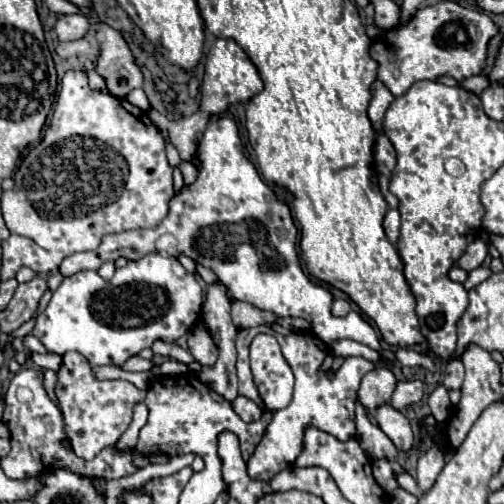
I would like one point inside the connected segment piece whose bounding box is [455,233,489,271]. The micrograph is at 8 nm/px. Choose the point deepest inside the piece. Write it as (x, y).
(474, 254)

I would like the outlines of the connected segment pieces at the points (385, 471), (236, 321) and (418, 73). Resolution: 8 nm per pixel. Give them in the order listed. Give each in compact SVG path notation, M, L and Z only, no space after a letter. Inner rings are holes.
M377 459L373 461L373 477L377 479L379 487L385 491L385 493L391 493L395 487L397 487L397 481L393 477L393 469L389 465L387 459Z
M233 301L231 305L231 317L233 325L237 329L249 329L249 327L259 327L259 325L271 325L277 315L271 311L261 311L249 303L243 301Z
M441 1L431 7L419 9L407 23L401 23L389 31L383 31L381 37L373 39L369 47L371 59L377 61L377 77L385 83L385 87L395 95L403 95L415 81L423 79L437 79L437 77L455 77L457 81L479 75L485 67L485 57L487 57L487 41L497 33L497 27L493 25L491 17L483 11L467 9L461 7L457 1Z

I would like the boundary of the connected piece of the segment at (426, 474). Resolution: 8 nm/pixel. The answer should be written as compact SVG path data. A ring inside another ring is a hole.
M431 447L423 457L419 457L417 463L417 485L419 489L425 493L433 487L437 475L441 473L441 469L445 467L445 457L439 451L439 447Z

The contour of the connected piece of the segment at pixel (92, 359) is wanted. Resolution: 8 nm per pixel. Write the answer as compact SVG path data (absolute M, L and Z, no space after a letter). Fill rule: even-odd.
M149 253L139 261L129 261L125 267L117 269L115 275L105 281L95 271L79 271L65 277L59 289L53 293L47 309L37 317L33 335L45 345L47 351L65 355L67 351L81 353L93 367L95 365L121 365L129 357L137 355L141 349L151 347L155 339L177 341L189 333L201 317L201 287L189 271L175 257L163 257L159 253Z

